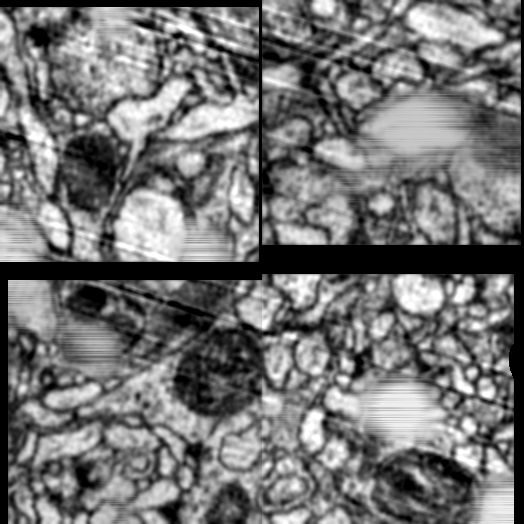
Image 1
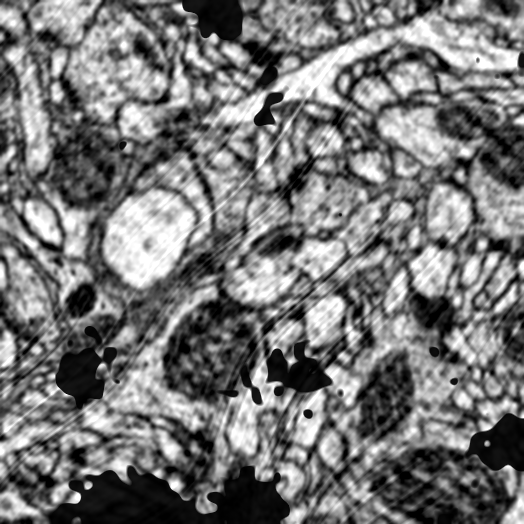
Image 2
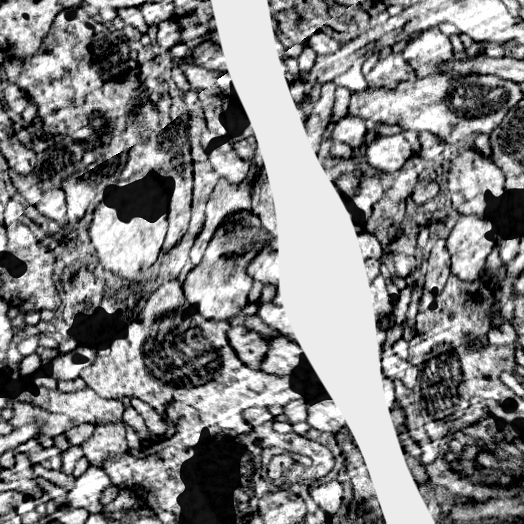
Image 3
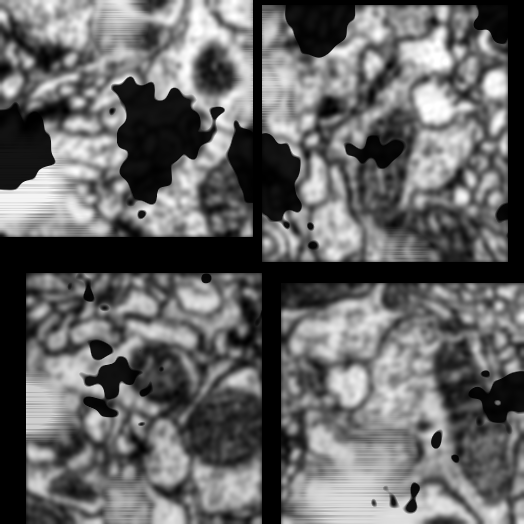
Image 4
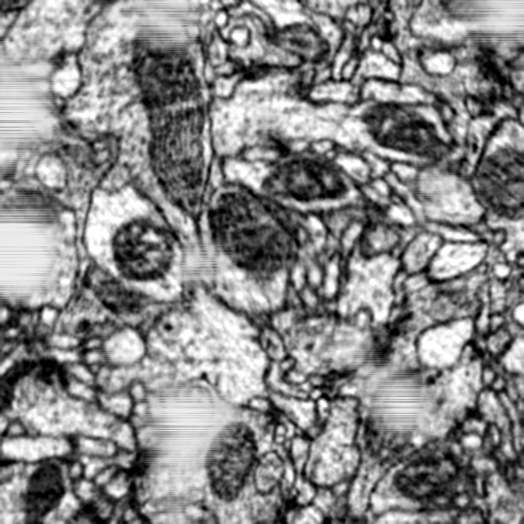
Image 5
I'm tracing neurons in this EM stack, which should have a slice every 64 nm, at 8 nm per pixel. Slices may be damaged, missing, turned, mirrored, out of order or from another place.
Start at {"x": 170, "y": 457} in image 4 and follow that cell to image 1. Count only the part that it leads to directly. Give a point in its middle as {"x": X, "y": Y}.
{"x": 435, "y": 207}

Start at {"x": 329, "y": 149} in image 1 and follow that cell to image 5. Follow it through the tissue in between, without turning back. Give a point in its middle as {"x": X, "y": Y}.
{"x": 352, "y": 164}

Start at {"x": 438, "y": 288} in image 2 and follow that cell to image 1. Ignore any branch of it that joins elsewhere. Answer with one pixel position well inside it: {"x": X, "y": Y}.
{"x": 414, "y": 292}

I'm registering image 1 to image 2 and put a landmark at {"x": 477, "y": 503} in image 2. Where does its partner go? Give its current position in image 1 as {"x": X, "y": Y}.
{"x": 451, "y": 504}

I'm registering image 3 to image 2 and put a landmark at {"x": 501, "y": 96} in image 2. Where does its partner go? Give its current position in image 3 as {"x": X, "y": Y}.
{"x": 521, "y": 70}

